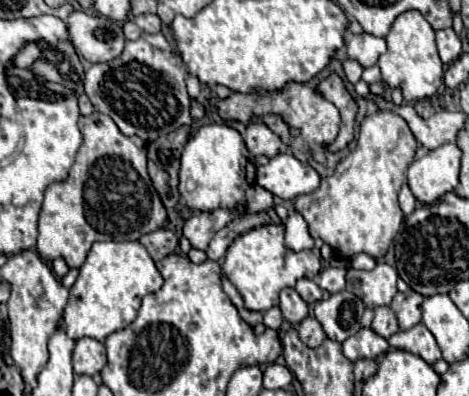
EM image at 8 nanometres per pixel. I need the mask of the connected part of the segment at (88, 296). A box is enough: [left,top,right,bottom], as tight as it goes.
[64,242,162,342]

